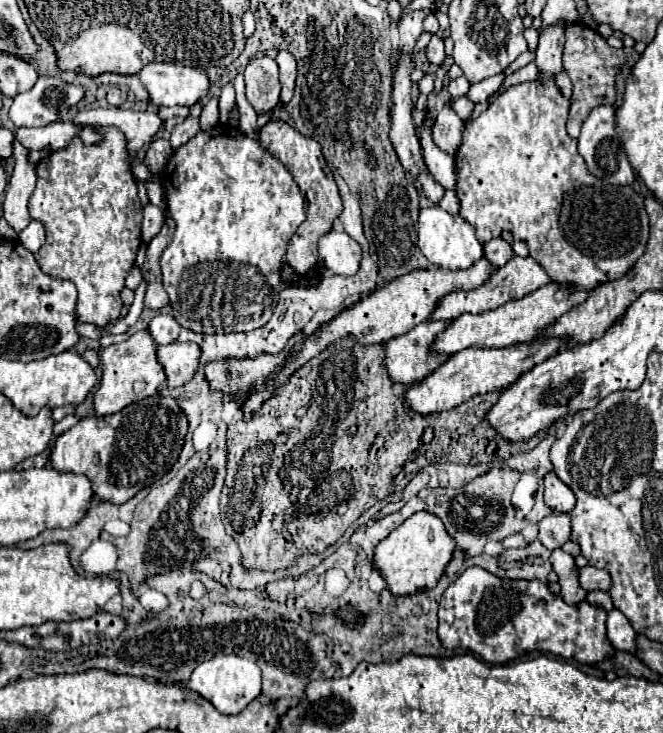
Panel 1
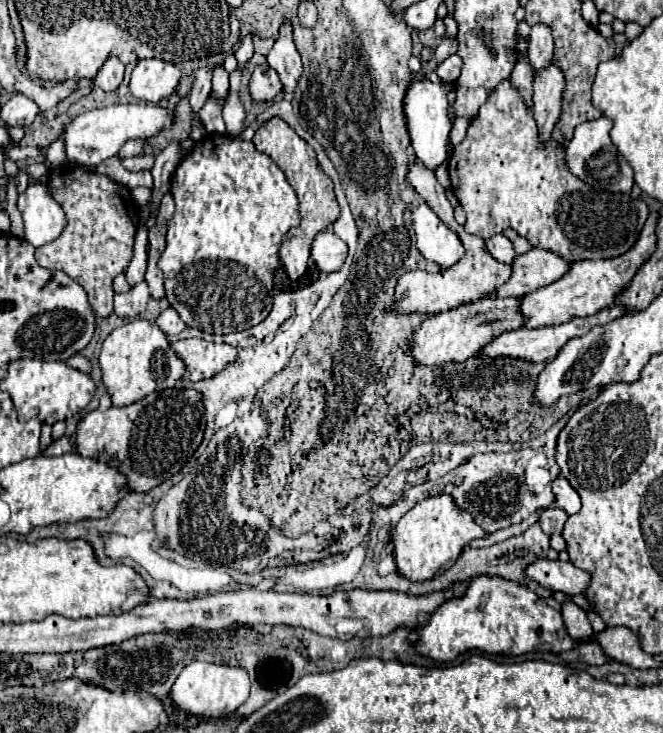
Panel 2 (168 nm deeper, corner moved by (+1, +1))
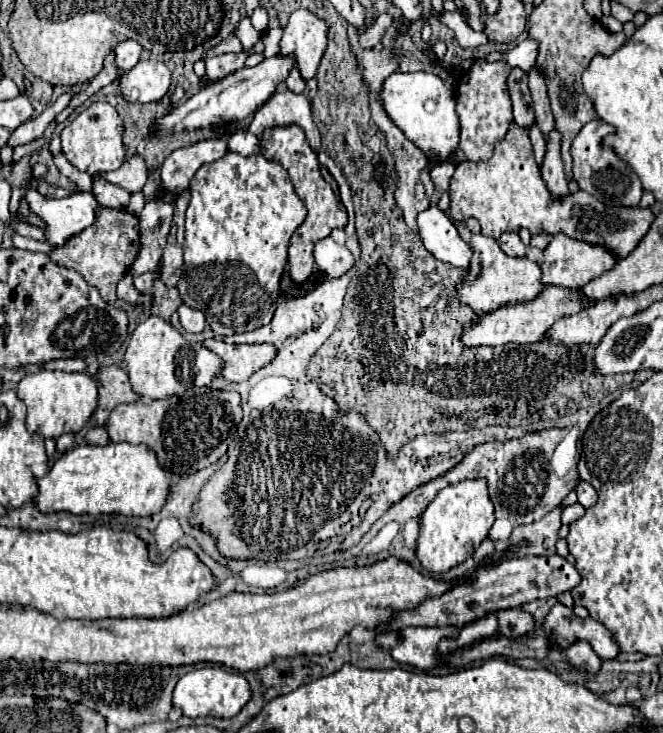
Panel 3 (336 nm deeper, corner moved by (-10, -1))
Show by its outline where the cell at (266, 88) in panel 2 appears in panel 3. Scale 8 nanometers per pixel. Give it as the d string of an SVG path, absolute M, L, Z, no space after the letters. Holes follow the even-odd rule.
M293 69L293 71L289 73L285 85L287 85L287 89L291 89L293 93L305 93L305 87L307 87L307 83L303 81L303 77L301 77L301 73L299 73L297 69Z

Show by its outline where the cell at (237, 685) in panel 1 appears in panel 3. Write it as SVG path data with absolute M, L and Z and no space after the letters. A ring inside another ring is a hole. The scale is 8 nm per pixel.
M207 665L195 671L189 671L187 675L183 675L173 691L173 705L179 707L183 711L183 715L187 717L235 717L241 707L251 699L251 689L249 683L243 675L237 673L227 673L221 667L215 665Z

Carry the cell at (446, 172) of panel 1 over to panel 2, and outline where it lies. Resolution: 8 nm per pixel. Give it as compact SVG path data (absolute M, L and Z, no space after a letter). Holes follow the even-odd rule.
M430 79L412 81L406 91L404 113L406 113L406 121L408 121L412 147L416 151L418 161L422 161L428 169L436 169L448 157L448 151L446 151L446 139L450 133L450 119L446 115L448 91L450 91L450 83L434 83Z

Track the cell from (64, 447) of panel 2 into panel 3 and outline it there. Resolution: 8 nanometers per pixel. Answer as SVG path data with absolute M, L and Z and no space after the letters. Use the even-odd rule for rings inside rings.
M95 427L93 431L87 433L87 443L93 443L93 445L107 445L109 443L109 435L107 435L107 429L105 427Z

